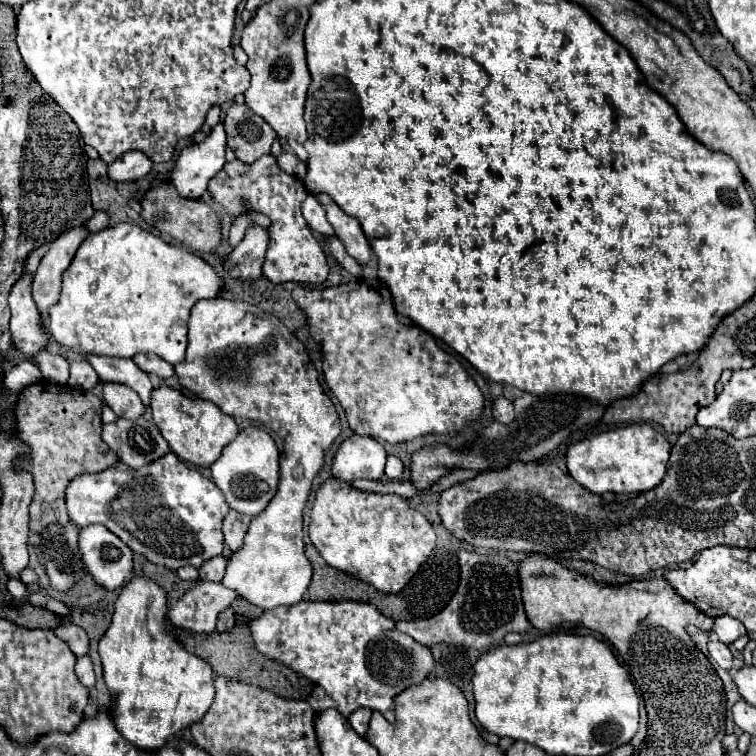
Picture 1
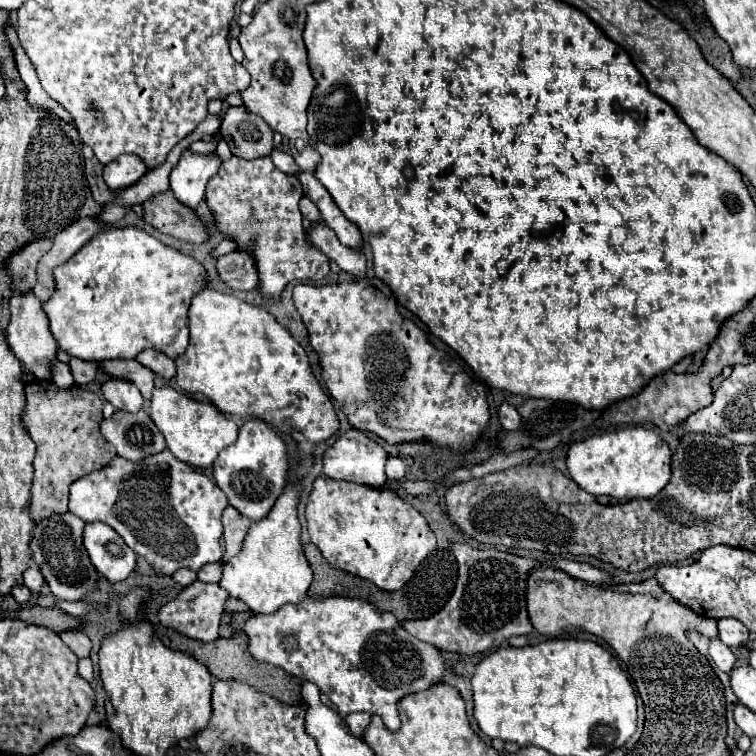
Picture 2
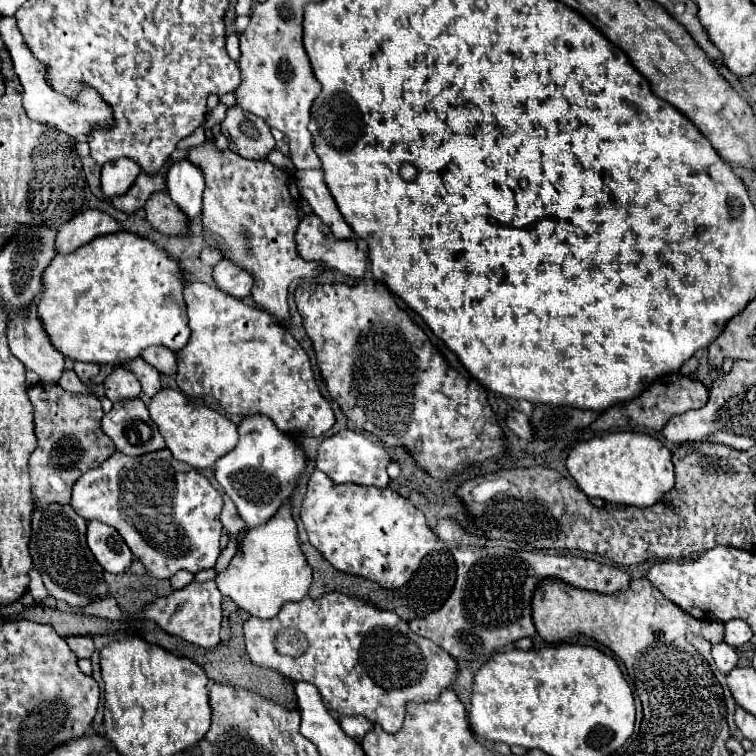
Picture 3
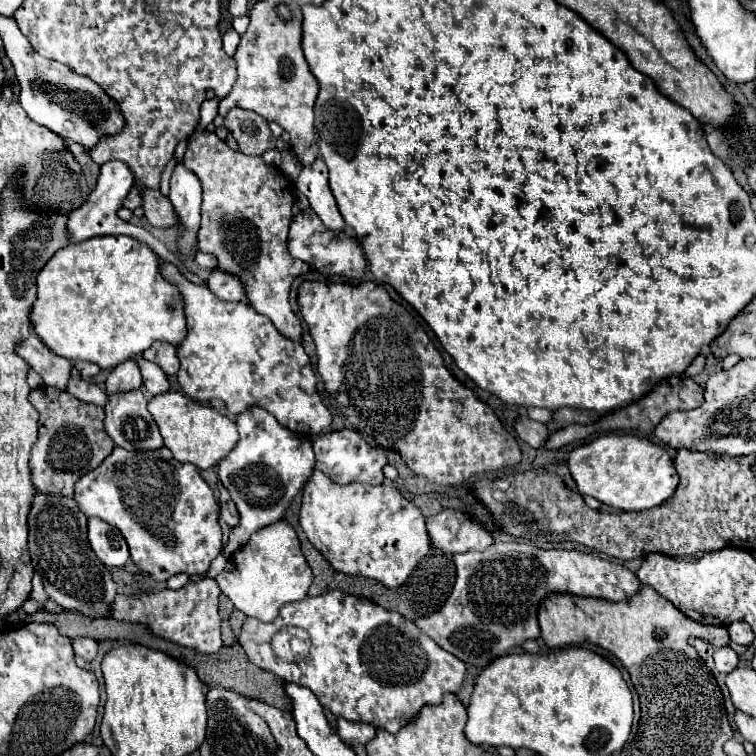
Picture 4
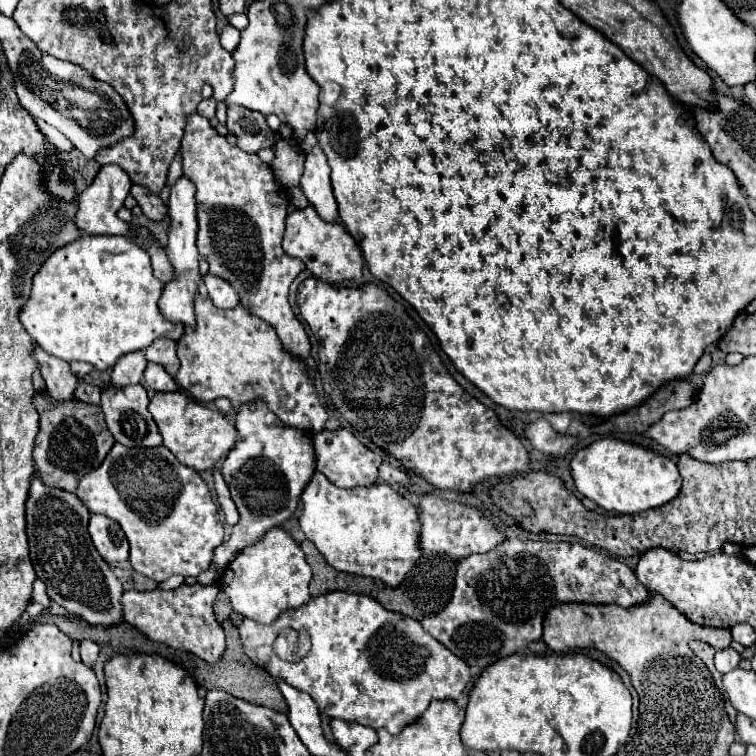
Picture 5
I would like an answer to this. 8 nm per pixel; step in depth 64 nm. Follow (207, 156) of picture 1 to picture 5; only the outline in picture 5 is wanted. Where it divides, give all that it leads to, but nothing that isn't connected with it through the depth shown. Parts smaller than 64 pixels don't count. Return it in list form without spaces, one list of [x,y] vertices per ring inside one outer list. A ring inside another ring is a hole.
[[[180,176],[176,180],[176,184],[170,190],[170,200],[168,200],[168,208],[170,208],[170,240],[166,246],[166,254],[176,270],[176,280],[172,280],[170,284],[166,284],[164,294],[160,298],[160,312],[168,318],[168,320],[176,320],[182,322],[184,326],[192,326],[194,324],[194,296],[198,290],[198,280],[202,280],[200,272],[198,272],[198,248],[196,248],[196,232],[198,232],[198,222],[196,222],[196,186],[192,186],[192,180],[188,180],[186,176]]]

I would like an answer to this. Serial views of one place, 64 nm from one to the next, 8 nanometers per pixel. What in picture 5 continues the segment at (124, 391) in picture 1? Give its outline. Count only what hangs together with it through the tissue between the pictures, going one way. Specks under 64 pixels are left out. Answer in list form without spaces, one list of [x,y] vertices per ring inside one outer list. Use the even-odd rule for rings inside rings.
[[[132,352],[128,356],[122,356],[110,374],[110,382],[116,388],[124,388],[128,384],[140,384],[144,368],[146,368],[144,352]]]

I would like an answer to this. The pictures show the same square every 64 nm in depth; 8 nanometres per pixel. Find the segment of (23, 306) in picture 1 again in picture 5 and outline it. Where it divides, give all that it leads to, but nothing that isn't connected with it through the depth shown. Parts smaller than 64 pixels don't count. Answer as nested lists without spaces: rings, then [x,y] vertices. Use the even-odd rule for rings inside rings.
[[[34,344],[32,350],[36,362],[38,362],[38,370],[42,372],[42,378],[46,382],[46,390],[52,398],[56,400],[72,400],[72,392],[76,388],[76,376],[70,370],[70,364],[44,352],[38,344]]]

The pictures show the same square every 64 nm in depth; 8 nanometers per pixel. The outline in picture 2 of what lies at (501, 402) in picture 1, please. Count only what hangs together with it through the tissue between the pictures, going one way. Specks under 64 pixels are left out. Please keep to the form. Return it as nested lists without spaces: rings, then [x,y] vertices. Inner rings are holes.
[[[508,402],[500,404],[500,408],[498,408],[498,420],[500,420],[500,424],[506,430],[518,430],[520,428],[520,414]]]

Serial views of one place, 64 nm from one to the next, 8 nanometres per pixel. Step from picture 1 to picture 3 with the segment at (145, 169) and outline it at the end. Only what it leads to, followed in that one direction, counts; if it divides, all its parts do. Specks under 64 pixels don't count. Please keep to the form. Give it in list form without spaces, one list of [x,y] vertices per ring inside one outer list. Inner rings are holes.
[[[120,158],[114,162],[108,162],[102,166],[102,190],[106,198],[120,196],[128,192],[128,188],[134,184],[134,180],[140,174],[140,166],[136,166],[128,158]]]

